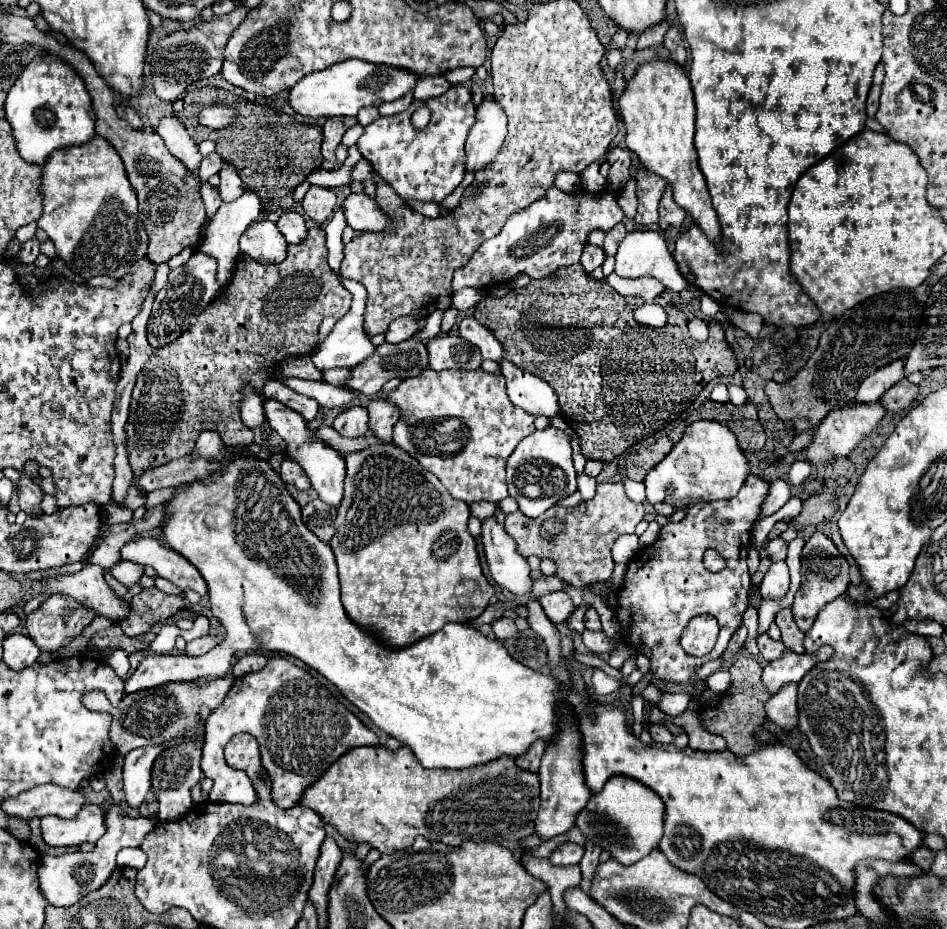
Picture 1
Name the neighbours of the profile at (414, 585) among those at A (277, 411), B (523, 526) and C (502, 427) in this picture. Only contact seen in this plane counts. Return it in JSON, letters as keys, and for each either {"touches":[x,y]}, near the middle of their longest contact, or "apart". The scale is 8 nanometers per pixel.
{"A":{"touches":[343,481]},"B":"apart","C":{"touches":[431,473]}}

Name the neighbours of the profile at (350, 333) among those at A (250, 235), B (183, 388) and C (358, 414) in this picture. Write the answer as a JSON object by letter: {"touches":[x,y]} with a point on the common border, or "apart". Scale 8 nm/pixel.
{"A":"apart","B":{"touches":[351,295]},"C":"apart"}

